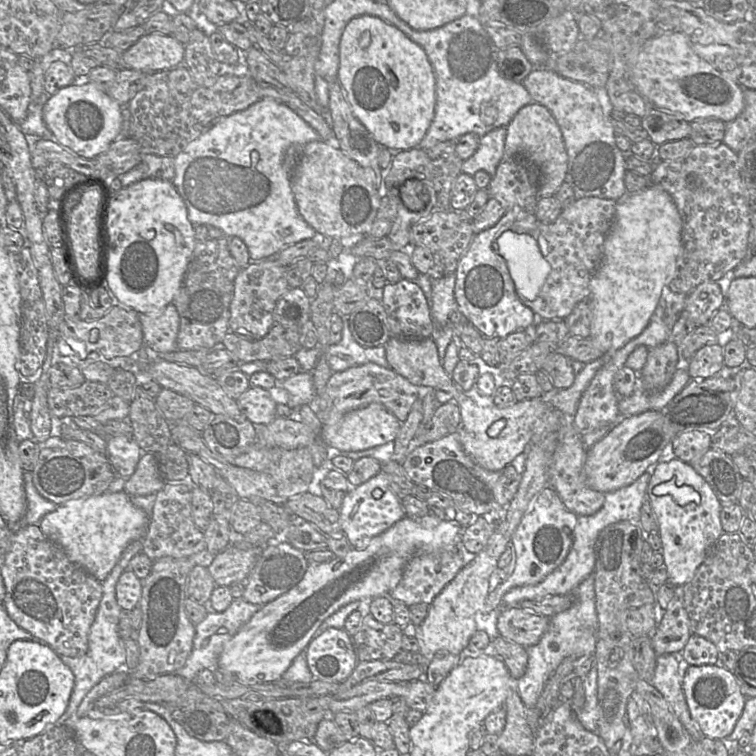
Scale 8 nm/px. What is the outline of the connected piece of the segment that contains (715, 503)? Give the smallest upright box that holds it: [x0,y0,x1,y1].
[647,457,724,589]

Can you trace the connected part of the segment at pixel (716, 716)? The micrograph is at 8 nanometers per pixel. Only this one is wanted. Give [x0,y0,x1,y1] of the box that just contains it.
[683,664,747,740]

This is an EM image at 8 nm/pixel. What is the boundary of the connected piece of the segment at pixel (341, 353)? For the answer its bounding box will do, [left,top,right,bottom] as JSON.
[323,316,388,372]

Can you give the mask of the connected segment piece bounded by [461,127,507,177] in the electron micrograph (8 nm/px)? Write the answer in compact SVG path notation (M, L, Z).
M499 127L481 136L475 153L462 162L461 171L474 177L483 170L493 177L504 155L506 134L507 127Z

